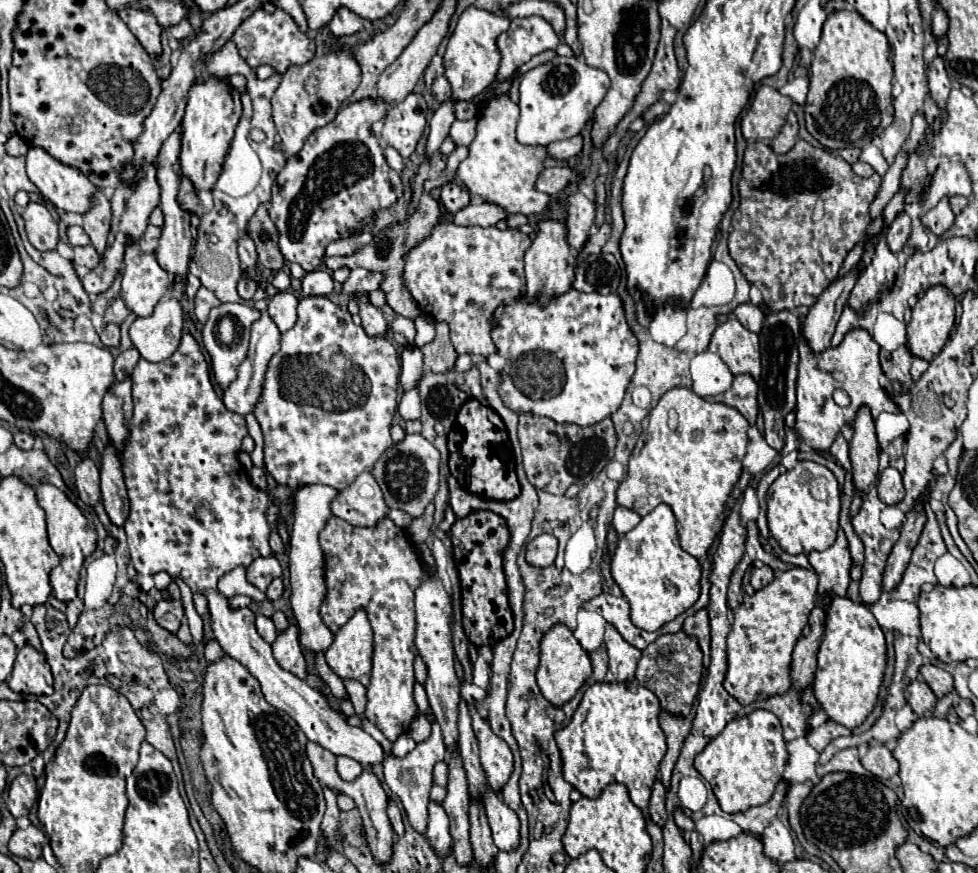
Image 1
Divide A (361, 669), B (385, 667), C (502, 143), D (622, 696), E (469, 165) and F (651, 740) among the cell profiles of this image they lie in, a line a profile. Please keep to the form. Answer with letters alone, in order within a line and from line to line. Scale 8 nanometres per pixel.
A
B
C E
D F

